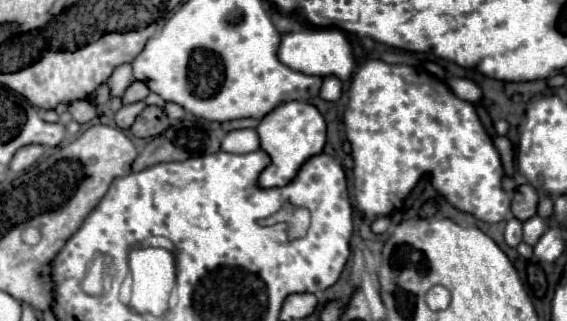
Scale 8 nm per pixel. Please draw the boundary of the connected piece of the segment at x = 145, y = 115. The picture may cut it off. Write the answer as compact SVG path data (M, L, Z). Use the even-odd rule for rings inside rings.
M147 106L137 116L137 120L129 128L129 132L137 138L153 138L153 136L159 136L161 132L165 132L167 128L169 128L167 114L157 106Z

